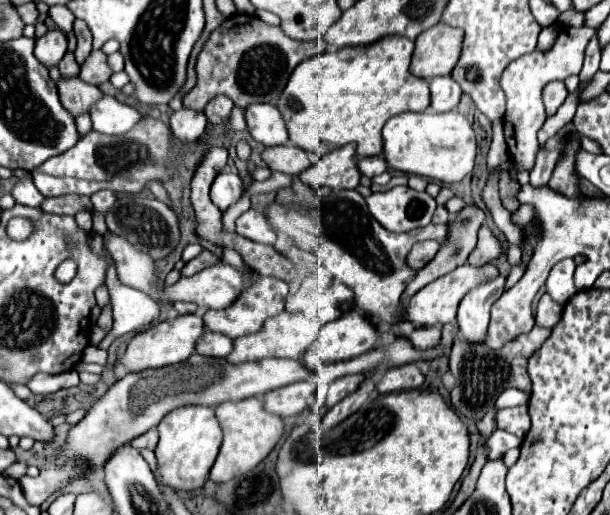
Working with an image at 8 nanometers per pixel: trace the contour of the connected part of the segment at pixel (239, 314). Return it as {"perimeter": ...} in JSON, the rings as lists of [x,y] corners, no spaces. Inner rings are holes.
{"perimeter":[[[262,276],[260,282],[256,282],[256,286],[252,286],[252,290],[244,292],[244,298],[240,298],[240,302],[228,306],[224,310],[206,310],[206,314],[202,318],[204,318],[204,324],[208,326],[208,330],[228,334],[230,338],[240,338],[244,334],[256,334],[262,330],[262,326],[268,318],[284,312],[286,296],[288,296],[288,284],[284,280]]]}

